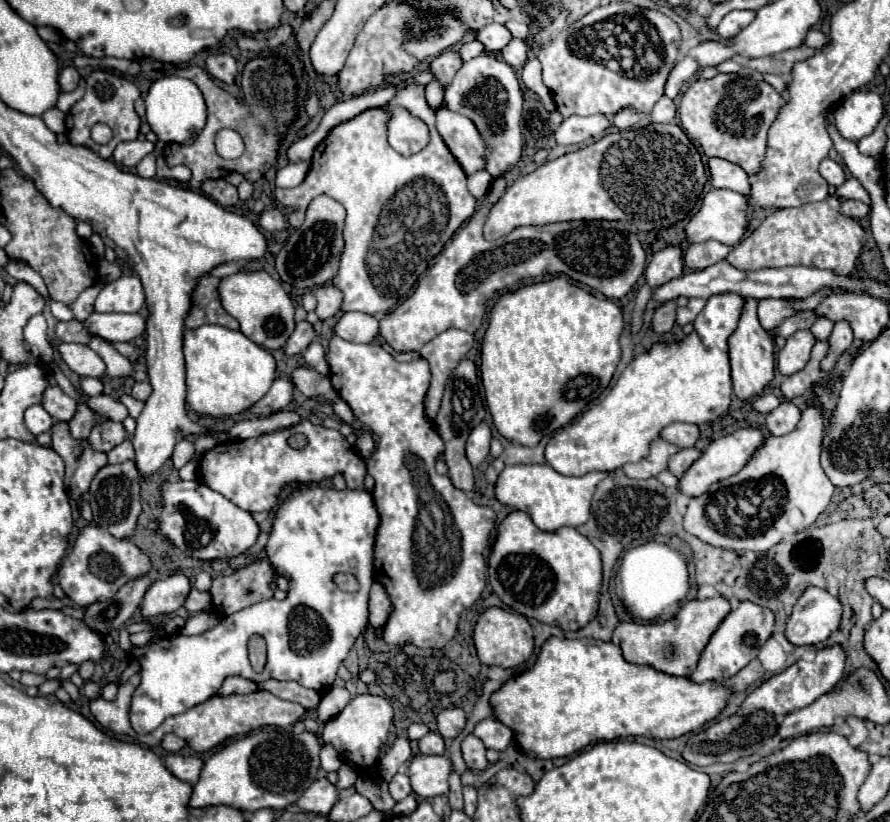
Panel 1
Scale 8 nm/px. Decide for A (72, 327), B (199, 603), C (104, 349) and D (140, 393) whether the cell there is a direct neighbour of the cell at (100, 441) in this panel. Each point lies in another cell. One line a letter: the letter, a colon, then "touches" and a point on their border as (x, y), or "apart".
A: apart
B: apart
C: apart
D: apart

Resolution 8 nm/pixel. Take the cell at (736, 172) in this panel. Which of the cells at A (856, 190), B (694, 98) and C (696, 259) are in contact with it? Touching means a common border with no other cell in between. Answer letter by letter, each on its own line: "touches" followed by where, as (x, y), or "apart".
A: apart
B: touches (730, 161)
C: apart

